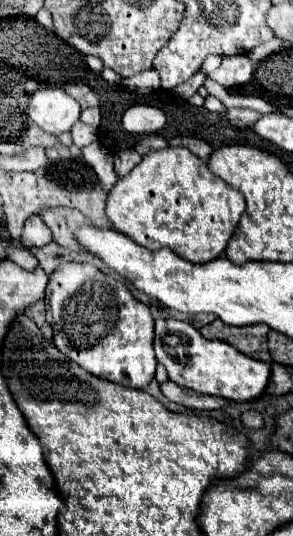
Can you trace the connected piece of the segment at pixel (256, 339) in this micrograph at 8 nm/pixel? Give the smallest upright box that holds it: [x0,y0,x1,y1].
[199,320,271,362]

